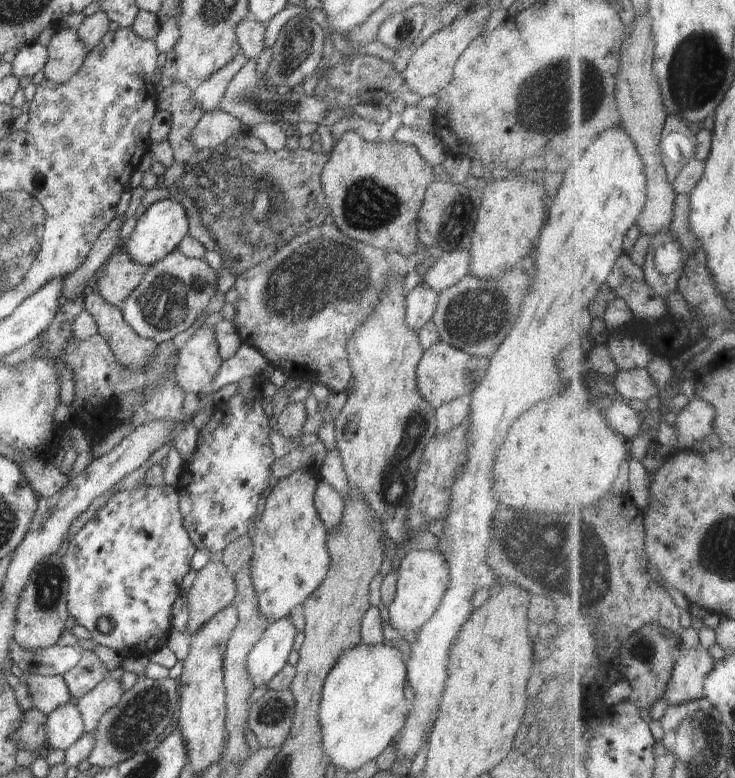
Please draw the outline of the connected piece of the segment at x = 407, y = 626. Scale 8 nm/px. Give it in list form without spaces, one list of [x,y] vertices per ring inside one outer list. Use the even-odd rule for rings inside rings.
[[[438,549],[410,550],[397,567],[395,597],[387,608],[389,623],[401,634],[420,630],[440,606],[448,583],[448,563]]]

